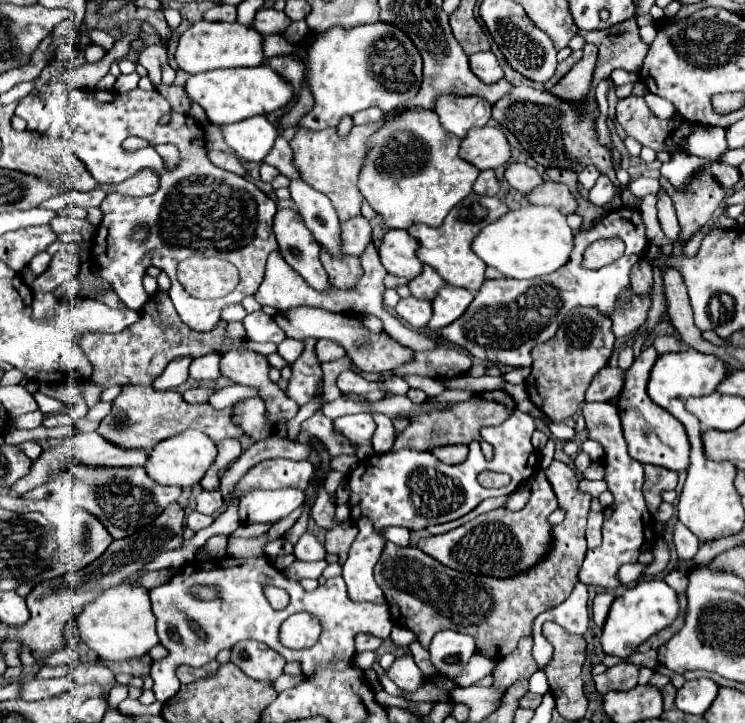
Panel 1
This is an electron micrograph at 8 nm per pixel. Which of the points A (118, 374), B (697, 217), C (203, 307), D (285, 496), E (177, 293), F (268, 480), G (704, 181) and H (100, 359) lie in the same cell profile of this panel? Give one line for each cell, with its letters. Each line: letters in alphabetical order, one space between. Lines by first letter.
A H
B G
C E
D
F

